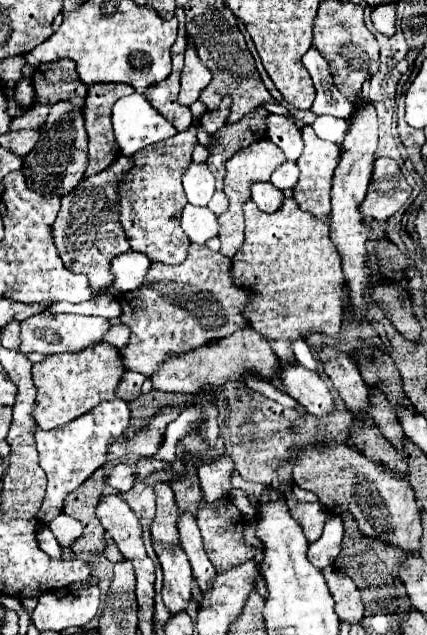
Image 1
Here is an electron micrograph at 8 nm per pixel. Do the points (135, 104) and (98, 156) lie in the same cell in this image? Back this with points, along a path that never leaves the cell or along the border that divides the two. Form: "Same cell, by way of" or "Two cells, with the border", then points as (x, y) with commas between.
Two cells, with the border (122, 155), (120, 144), (117, 142), (113, 130), (112, 109), (117, 100), (130, 96), (136, 91)

